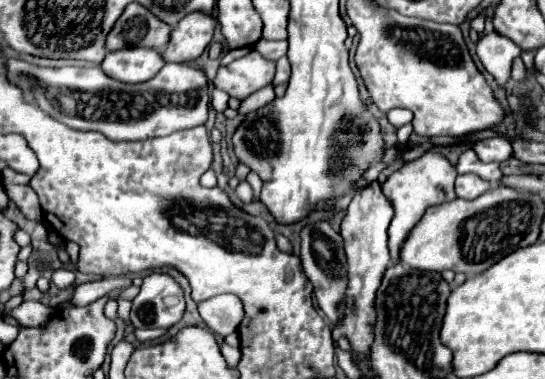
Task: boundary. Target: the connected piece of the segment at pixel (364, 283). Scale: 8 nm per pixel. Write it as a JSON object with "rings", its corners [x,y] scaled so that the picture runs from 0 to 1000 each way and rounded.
{"rings":[[[683,480],[675,496],[668,496],[664,507],[657,507],[650,517],[650,528],[642,533],[642,544],[635,549],[631,580],[624,591],[624,617],[631,628],[631,660],[639,675],[639,786],[646,797],[635,797],[628,813],[635,818],[631,850],[624,850],[620,860],[613,860],[609,887],[611,902],[618,902],[624,887],[639,887],[642,908],[646,908],[646,934],[653,929],[679,929],[679,908],[683,908],[683,855],[690,844],[686,828],[686,786],[690,786],[690,765],[697,755],[697,734],[705,723],[705,712],[716,697],[716,670],[712,670],[712,649],[708,649],[708,607],[712,591],[719,580],[719,544],[708,528],[695,480]]]}

